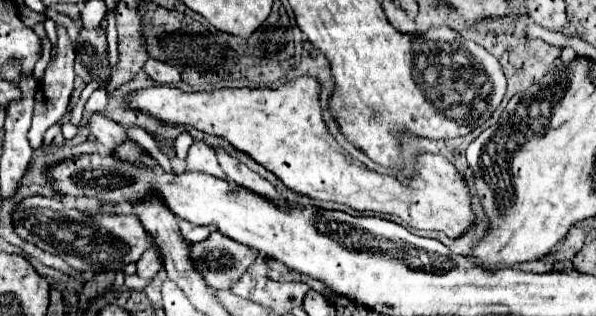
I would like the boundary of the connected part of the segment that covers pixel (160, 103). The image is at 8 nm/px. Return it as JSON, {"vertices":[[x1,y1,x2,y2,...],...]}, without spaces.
{"vertices":[[301,76,293,82,287,82,285,86,277,88,277,90,271,90,271,88,221,88,221,90,215,90,215,92,183,92,179,88,173,88,173,86,153,86,153,88,145,88,145,90,137,90,133,92,131,96,127,96,125,100,127,108,131,110,139,110,139,112,145,112,153,118,157,118,159,122,167,124,167,126,191,126,195,130,201,130,209,136,219,136,219,138,225,138,233,148,237,148,239,152,251,156,257,164,261,164,263,168,267,168,269,172,273,172,289,190,301,194,301,196,309,196,313,200,331,200,331,202,339,202,339,204,347,204,349,208,357,210,357,212,377,212,377,214,395,214,399,218,403,218,407,222,407,226,411,228,417,228,417,230,439,230,439,232,445,232,449,238,461,238,475,222,475,212,471,208,471,194,469,194,469,188,467,188,467,182,463,178,463,174,445,158,445,156,439,156,439,154,423,154,417,158,417,176,409,180,409,184,401,184,397,178,391,178,391,176,385,176,385,174,377,174,373,170,367,170,359,160,355,160,351,154,347,154,339,144,337,140,329,134,325,122,323,122,323,112,321,112,321,106,319,106,319,82,315,78,309,78,309,76]]}

